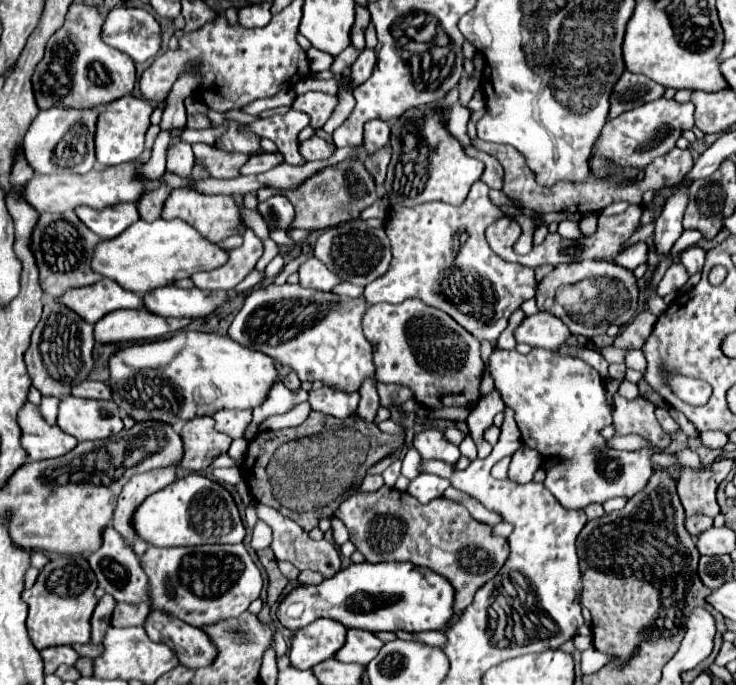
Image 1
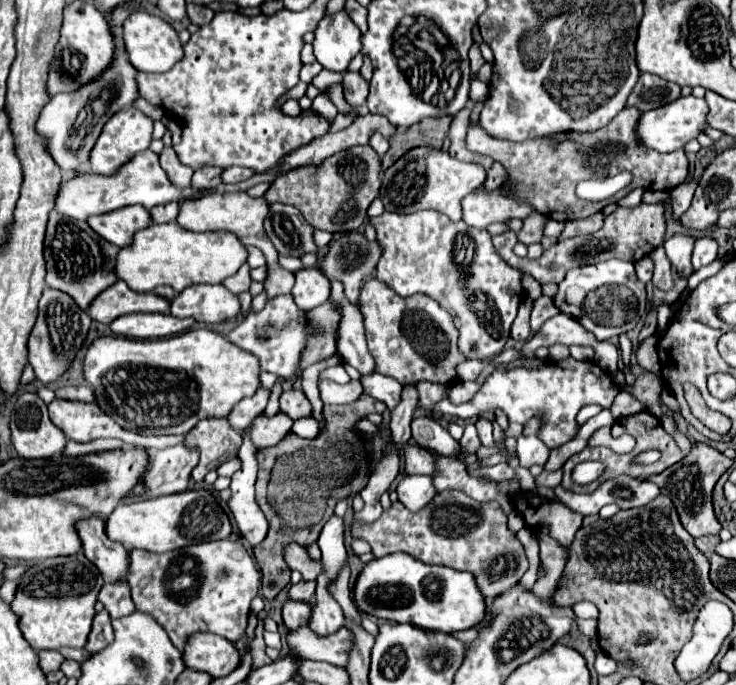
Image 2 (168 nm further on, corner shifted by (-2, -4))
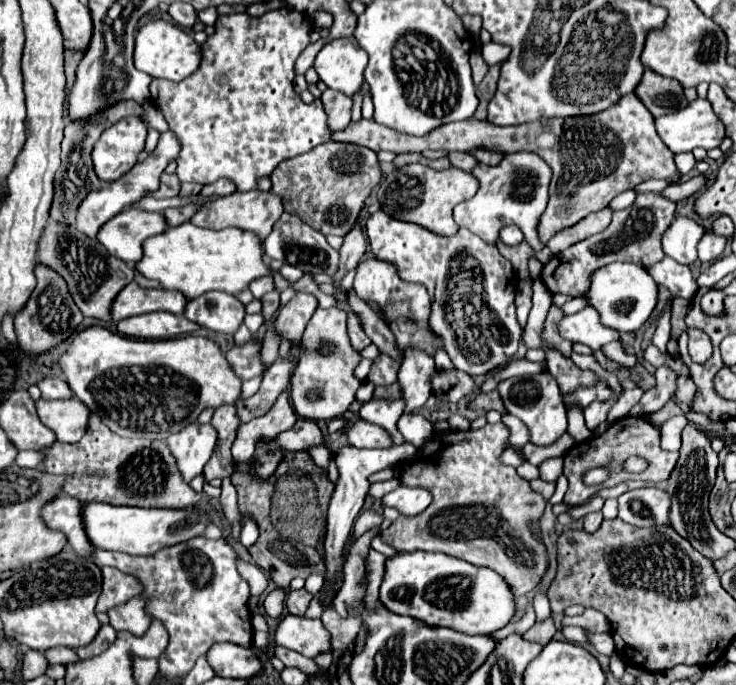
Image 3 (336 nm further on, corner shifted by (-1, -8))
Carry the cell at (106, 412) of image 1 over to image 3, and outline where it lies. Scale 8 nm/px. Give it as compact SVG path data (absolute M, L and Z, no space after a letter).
M77 397L65 401L39 399L35 405L41 423L55 431L57 441L77 443L85 435L91 411Z

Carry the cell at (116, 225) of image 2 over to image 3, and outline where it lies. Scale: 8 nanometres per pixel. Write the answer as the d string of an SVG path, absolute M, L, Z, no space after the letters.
M131 207L109 219L109 223L97 233L97 239L111 255L125 259L125 263L137 263L143 255L143 241L165 229L167 225L161 213Z

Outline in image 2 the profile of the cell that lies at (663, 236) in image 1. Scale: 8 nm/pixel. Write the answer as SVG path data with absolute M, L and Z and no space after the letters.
M690 179L690 181L678 185L676 189L670 191L670 201L672 201L672 207L674 207L674 217L676 219L690 207L690 201L692 201L696 183L698 183L696 179Z

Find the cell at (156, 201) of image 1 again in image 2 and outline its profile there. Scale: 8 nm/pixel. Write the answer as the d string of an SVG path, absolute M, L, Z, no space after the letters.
M172 201L172 203L166 203L166 205L154 207L150 211L150 215L152 215L154 223L170 223L170 221L176 221L178 209L180 209L180 205L176 201Z

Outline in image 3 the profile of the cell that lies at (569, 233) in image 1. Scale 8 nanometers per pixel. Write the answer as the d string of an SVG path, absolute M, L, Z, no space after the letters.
M511 153L501 159L497 167L489 167L479 163L473 169L473 175L479 179L479 191L469 201L459 203L453 209L453 217L459 227L465 227L485 239L487 243L495 243L499 231L505 225L517 225L524 234L524 239L535 251L545 246L538 238L537 225L545 207L547 207L547 187L551 181L549 165L539 159L535 153Z

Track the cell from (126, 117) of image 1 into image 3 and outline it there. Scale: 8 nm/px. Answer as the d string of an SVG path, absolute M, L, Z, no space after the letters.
M125 117L105 129L93 147L93 165L101 181L109 183L123 177L145 149L147 127L139 117Z

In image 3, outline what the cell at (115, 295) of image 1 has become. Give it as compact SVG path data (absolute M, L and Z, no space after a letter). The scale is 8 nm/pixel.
M135 281L125 285L119 295L113 299L111 317L113 321L121 321L133 315L153 313L153 311L169 311L173 315L183 315L185 309L185 295L179 291L167 289L143 289Z

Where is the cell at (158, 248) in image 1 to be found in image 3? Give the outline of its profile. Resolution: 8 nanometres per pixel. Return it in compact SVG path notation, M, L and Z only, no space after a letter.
M193 223L169 227L161 235L149 237L143 243L143 257L133 265L137 273L147 279L157 279L163 289L181 291L187 299L195 299L207 291L225 291L231 295L241 293L247 285L271 273L263 261L261 241L243 229L203 229Z

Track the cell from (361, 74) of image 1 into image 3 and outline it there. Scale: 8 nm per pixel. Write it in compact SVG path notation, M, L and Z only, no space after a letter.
M323 91L321 101L325 105L325 113L329 117L329 127L333 129L333 133L345 129L351 121L353 99L347 95L341 95L339 91Z

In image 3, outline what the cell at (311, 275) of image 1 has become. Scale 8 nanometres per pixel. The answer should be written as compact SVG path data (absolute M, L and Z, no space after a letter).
M295 291L295 297L283 307L277 317L277 331L285 333L289 341L299 341L303 335L305 325L309 323L311 315L317 309L317 297L311 293Z

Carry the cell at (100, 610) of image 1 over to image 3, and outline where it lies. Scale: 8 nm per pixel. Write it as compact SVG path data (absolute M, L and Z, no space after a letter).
M103 625L103 627L99 629L97 637L93 639L93 643L75 649L75 653L77 653L81 659L89 659L89 657L93 657L93 655L99 655L101 651L105 651L105 649L115 641L115 635L117 635L117 631L115 631L111 625Z

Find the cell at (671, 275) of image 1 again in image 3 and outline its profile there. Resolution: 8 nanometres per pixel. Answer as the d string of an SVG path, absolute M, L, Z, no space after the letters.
M677 217L663 235L663 251L681 265L691 265L697 259L697 241L705 229L687 217Z

